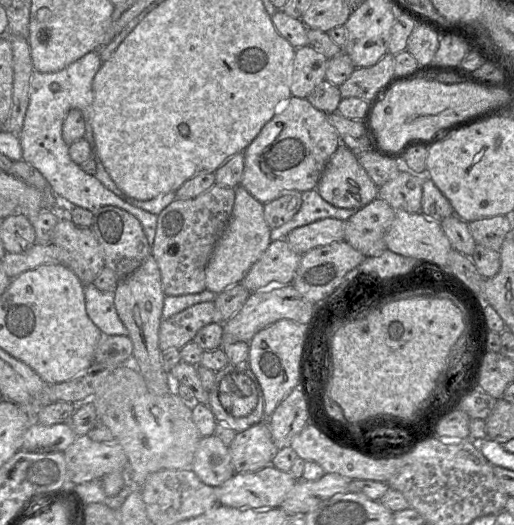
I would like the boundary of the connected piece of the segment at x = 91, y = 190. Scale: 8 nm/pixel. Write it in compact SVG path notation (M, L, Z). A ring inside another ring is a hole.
M92 51L71 63L66 68L53 73L33 70L30 80L30 100L23 128L18 135L22 160L35 167L50 183L52 190L64 207L81 207L96 213L105 206L115 206L135 216L142 224L150 247L156 237L158 215L137 208L107 189L94 175L82 170L69 156L69 145L62 137L62 127L68 112L79 109L83 113L85 125L92 123L93 79L102 66L99 51Z

